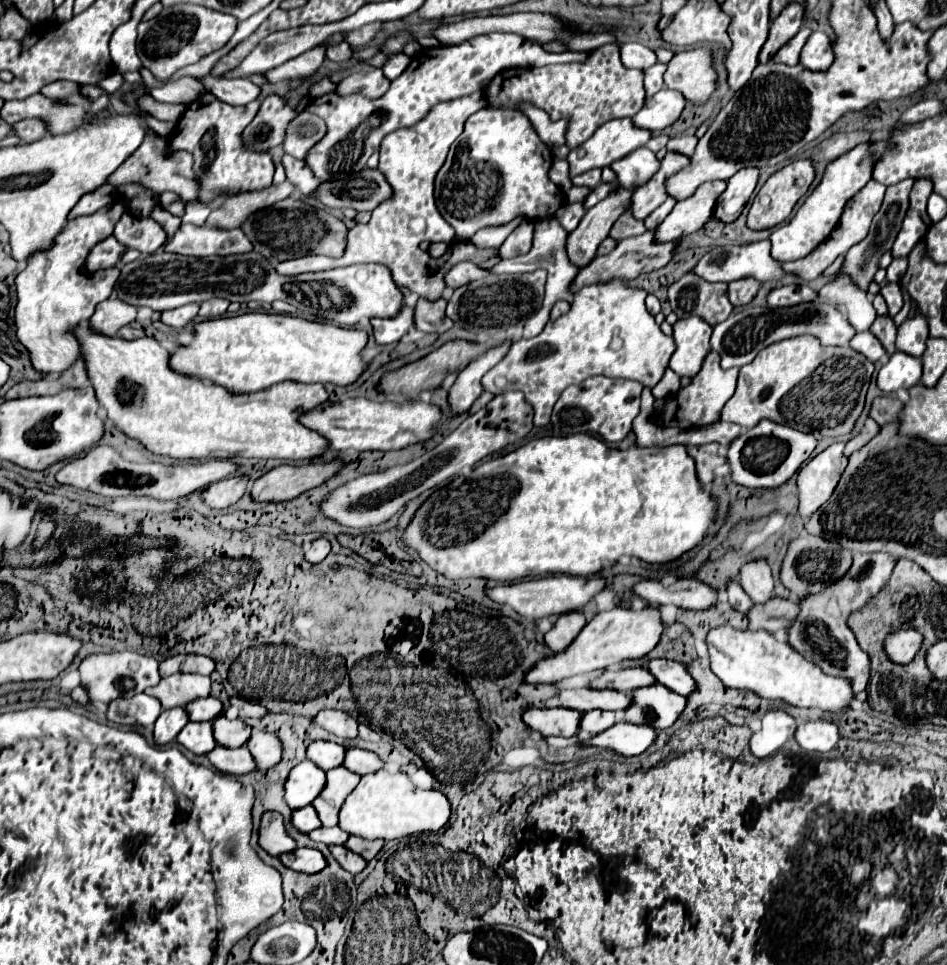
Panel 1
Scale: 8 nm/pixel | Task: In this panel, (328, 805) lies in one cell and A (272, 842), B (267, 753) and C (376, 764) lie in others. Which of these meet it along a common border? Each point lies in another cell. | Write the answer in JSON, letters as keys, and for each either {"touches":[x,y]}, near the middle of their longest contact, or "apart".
{"A":"apart","B":"apart","C":{"touches":[352,771]}}

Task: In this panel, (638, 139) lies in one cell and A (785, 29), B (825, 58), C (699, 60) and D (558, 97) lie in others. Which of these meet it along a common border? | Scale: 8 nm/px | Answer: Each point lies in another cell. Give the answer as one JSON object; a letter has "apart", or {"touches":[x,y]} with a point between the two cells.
{"A":"apart","B":"apart","C":"apart","D":{"touches":[598,127]}}

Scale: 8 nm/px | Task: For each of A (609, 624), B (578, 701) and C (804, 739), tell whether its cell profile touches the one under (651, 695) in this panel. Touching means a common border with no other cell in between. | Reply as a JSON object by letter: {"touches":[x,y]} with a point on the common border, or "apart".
{"A":"apart","B":{"touches":[631,703]},"C":"apart"}

